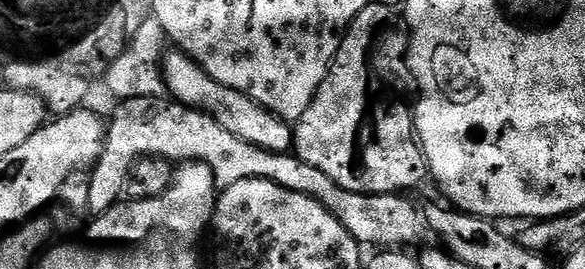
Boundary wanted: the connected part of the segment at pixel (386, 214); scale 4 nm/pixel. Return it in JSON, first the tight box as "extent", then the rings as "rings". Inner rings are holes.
{"extent":[88,96,430,249],"rings":[[[144,96],[123,100],[119,104],[113,119],[107,120],[108,136],[104,142],[102,153],[98,161],[91,168],[88,180],[90,181],[90,212],[93,216],[103,215],[111,207],[121,202],[124,195],[124,186],[128,183],[128,174],[133,165],[139,159],[147,155],[160,155],[164,159],[173,161],[187,161],[189,163],[205,163],[214,173],[217,188],[223,189],[234,185],[237,181],[247,179],[265,179],[282,185],[282,189],[290,189],[294,193],[309,195],[314,201],[318,201],[342,225],[355,237],[361,245],[373,243],[376,249],[400,249],[404,243],[420,243],[424,238],[429,238],[430,230],[428,219],[423,210],[408,200],[403,194],[395,195],[367,195],[366,193],[354,193],[350,189],[342,189],[338,181],[326,177],[322,169],[314,169],[314,165],[306,165],[295,153],[286,151],[267,151],[258,145],[252,145],[250,141],[242,141],[242,137],[234,137],[234,133],[222,129],[218,121],[214,121],[212,115],[205,111],[198,111],[194,107],[187,107],[184,103],[178,103],[175,99],[165,96]]]}

